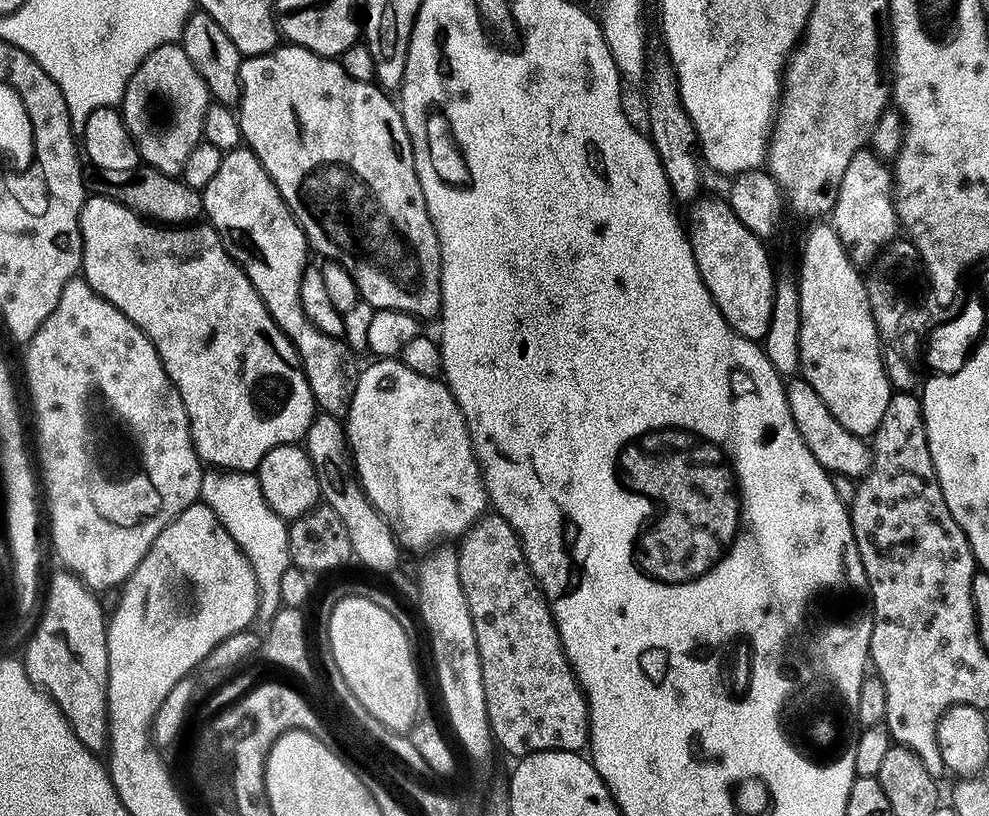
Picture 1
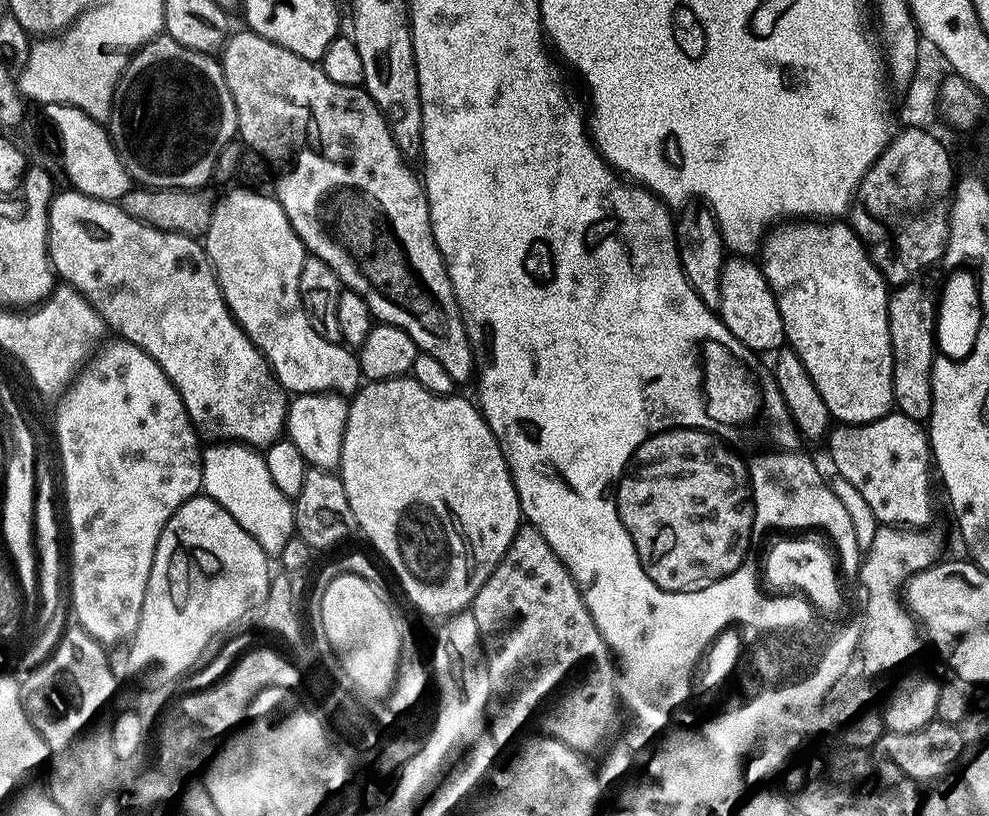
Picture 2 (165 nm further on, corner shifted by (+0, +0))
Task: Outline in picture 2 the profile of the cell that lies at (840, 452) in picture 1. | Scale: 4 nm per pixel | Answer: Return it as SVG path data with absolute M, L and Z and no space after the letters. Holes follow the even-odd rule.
M893 410L887 416L869 424L840 424L833 427L827 433L826 442L828 442L828 452L832 455L832 464L836 467L835 475L841 480L850 482L850 486L854 486L854 490L858 490L858 494L866 498L866 506L870 506L877 522L884 526L905 528L924 528L931 525L928 523L932 520L934 476L930 471L928 433L917 421Z

